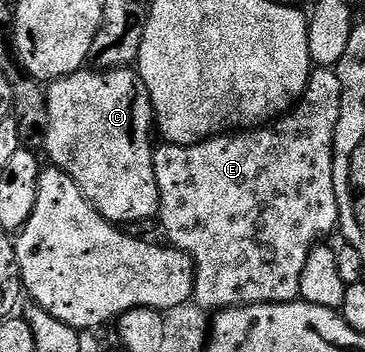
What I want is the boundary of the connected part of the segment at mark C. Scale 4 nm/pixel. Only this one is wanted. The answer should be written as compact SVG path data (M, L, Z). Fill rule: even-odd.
M85 68L76 71L68 78L58 78L47 87L46 97L48 99L48 127L44 133L43 149L48 150L48 158L55 169L66 172L78 184L82 196L86 196L89 204L96 209L106 221L113 224L125 224L124 222L144 222L147 218L155 219L160 212L160 193L158 192L158 180L154 176L154 160L152 152L154 141L154 115L152 113L152 101L148 95L148 89L144 81L140 79L135 69L125 68L122 70L97 70Z

